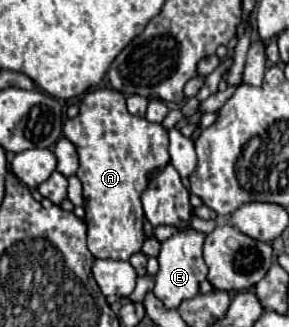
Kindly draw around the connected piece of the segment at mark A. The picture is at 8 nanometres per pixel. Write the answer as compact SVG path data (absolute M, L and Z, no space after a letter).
M96 89L88 91L80 103L80 113L74 119L66 119L62 135L76 145L80 167L76 177L84 187L84 209L88 225L88 249L96 259L118 259L128 261L134 253L140 251L144 243L142 223L144 211L140 203L142 191L150 185L152 173L164 169L170 163L168 155L168 129L160 123L150 123L146 117L130 115L120 91L114 89Z

